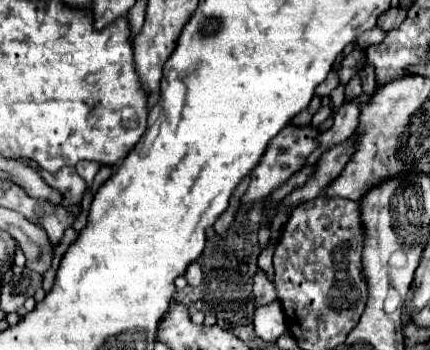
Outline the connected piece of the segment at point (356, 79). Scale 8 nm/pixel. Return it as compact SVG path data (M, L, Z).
M356 74L354 77L350 79L348 84L346 85L344 92L345 102L351 101L355 97L359 97L363 93L362 91L362 82L359 74Z

